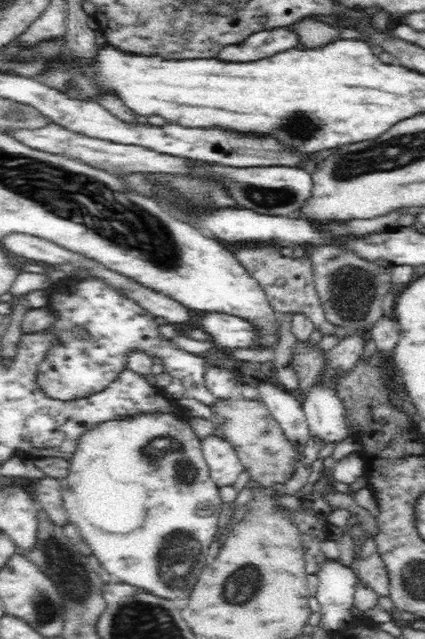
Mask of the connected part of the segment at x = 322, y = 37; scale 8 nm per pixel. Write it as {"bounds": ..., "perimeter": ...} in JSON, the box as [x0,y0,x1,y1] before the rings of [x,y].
{"bounds":[290,18,338,49],"perimeter":[[[306,18],[300,22],[293,23],[290,28],[294,29],[297,34],[297,41],[305,48],[315,49],[324,46],[326,43],[338,40],[338,25],[322,22],[316,18]]]}

